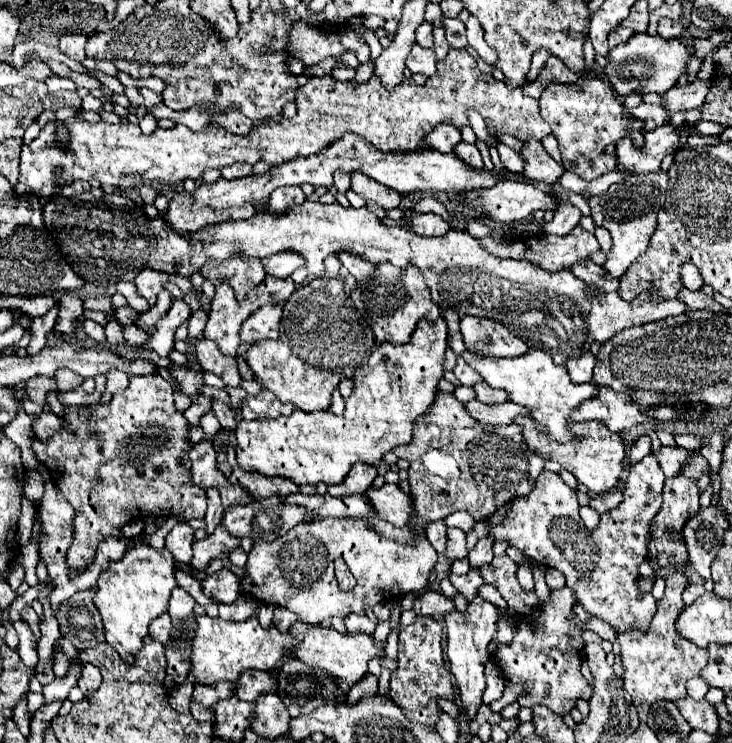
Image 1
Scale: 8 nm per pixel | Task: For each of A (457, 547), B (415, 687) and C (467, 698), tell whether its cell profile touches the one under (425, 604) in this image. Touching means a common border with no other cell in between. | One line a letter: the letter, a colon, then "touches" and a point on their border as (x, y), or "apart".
A: apart
B: touches (428, 616)
C: touches (446, 613)

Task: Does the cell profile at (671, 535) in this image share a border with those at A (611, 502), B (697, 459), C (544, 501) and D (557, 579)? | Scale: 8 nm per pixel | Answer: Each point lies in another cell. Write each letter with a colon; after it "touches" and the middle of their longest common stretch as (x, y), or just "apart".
A: apart
B: touches (688, 477)
C: touches (653, 518)
D: apart

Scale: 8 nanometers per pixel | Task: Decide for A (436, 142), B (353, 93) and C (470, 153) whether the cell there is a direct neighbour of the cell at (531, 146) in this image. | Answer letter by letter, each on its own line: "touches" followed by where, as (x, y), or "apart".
A: apart
B: touches (532, 138)
C: apart

